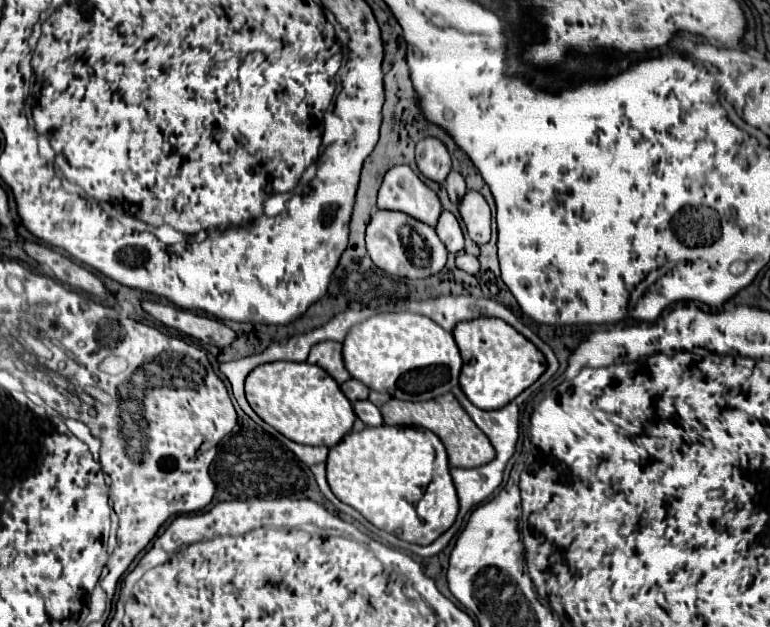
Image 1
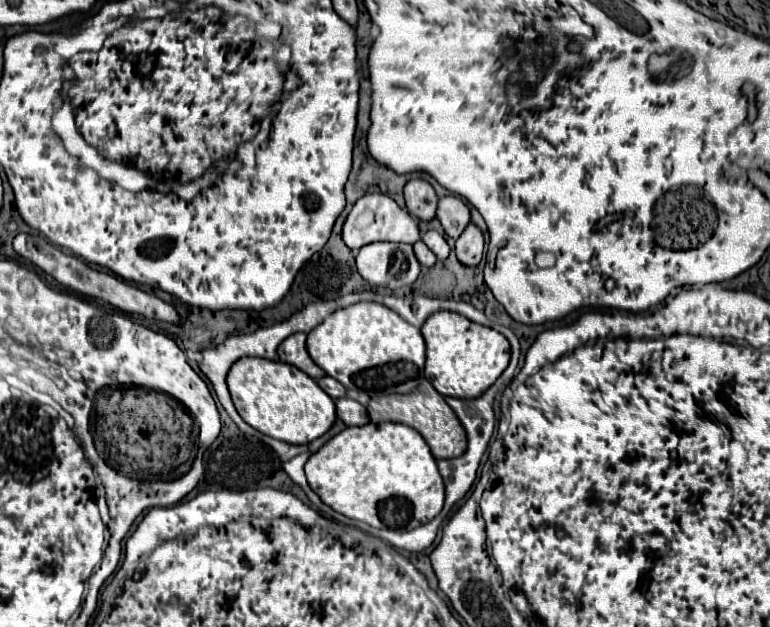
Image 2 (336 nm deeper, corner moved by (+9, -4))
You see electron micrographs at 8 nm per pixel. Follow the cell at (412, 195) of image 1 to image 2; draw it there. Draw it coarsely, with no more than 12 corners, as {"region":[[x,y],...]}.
{"region":[[384,193],[354,203],[342,239],[416,243],[418,221]]}

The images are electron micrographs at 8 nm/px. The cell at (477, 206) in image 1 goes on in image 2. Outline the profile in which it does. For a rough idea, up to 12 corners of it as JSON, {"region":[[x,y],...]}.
{"region":[[468,223],[456,239],[460,263],[476,267],[484,255],[482,231]]}

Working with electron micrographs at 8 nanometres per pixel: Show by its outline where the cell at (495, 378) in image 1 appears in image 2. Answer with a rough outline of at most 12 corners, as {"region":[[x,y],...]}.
{"region":[[452,311],[422,327],[426,377],[476,399],[510,363],[498,331]]}

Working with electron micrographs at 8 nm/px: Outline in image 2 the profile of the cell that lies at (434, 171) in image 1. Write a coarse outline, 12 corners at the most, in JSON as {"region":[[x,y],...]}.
{"region":[[424,179],[404,187],[412,215],[430,221],[436,213],[436,191]]}

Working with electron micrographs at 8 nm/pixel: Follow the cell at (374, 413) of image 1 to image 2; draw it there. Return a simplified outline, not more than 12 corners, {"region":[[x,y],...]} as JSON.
{"region":[[342,397],[336,415],[346,425],[370,423],[366,407]]}

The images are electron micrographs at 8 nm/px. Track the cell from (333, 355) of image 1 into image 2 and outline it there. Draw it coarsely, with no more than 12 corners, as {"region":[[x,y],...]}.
{"region":[[294,333],[278,347],[280,361],[312,379],[326,373],[308,357],[306,333]]}

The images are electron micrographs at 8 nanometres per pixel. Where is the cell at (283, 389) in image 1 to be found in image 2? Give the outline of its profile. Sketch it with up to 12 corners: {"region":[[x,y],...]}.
{"region":[[260,357],[226,383],[240,417],[308,445],[336,421],[334,401],[294,365]]}

